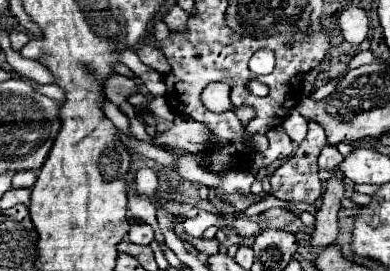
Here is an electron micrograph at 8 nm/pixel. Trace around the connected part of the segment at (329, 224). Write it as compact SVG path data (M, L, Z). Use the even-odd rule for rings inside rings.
M337 168L335 178L327 182L327 190L321 198L319 210L315 214L315 230L311 234L313 248L325 248L335 244L337 238L337 212L343 200L343 178L341 170Z

